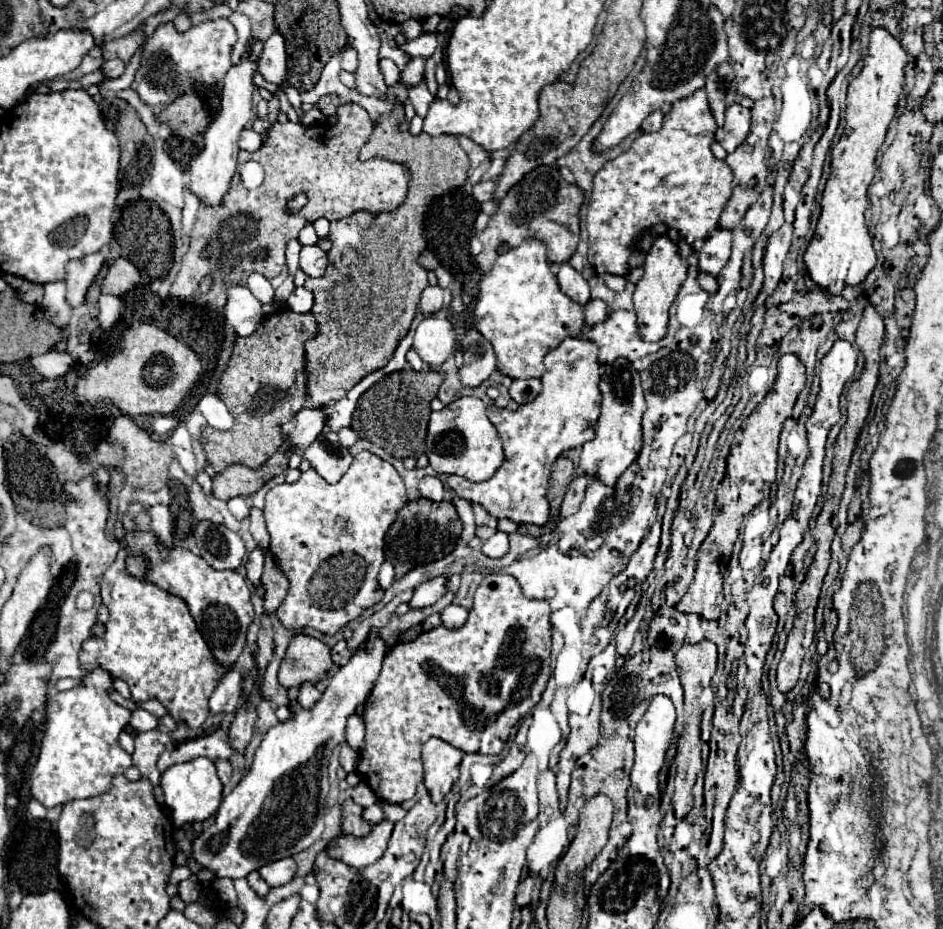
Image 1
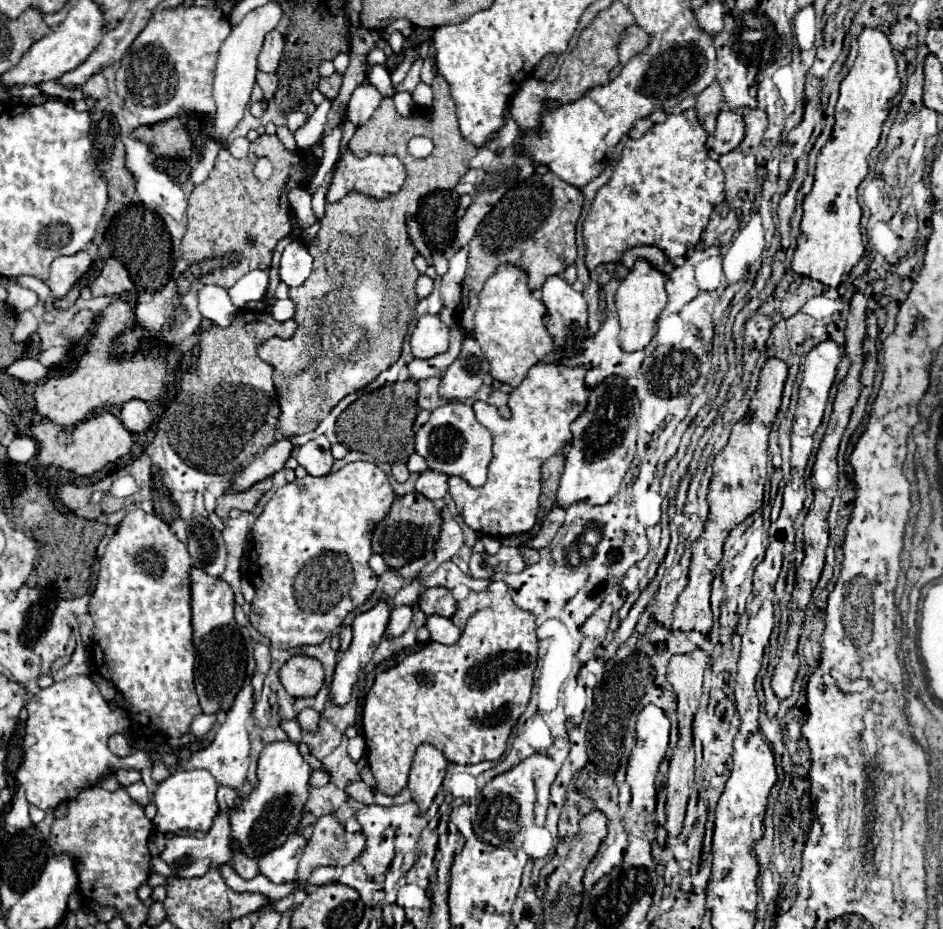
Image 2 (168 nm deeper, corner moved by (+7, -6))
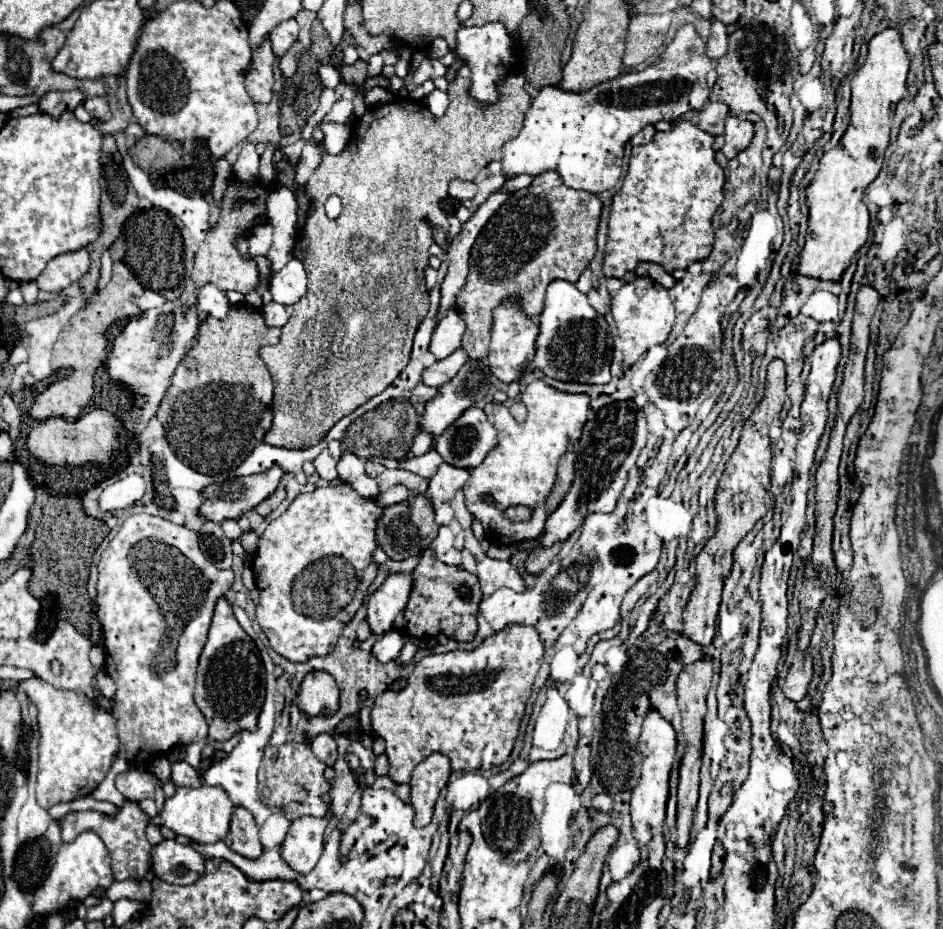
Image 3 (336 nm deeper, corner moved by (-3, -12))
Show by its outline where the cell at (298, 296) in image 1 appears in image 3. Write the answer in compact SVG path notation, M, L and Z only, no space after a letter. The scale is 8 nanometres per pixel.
M266 302L264 304L264 320L268 326L284 326L288 322L288 314L286 308L276 304L276 302Z

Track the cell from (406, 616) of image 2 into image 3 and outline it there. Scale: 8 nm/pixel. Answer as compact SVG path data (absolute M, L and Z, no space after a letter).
M406 628L402 630L390 630L388 634L384 634L374 646L372 646L372 654L380 660L380 662L390 662L394 658L400 656L402 646L408 642L410 634Z

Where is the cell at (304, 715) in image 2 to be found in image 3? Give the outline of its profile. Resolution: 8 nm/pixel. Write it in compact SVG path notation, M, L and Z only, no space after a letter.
M326 732L318 734L312 740L312 750L314 750L318 760L326 762L328 766L334 764L334 760L336 760L336 742L334 742L334 738L330 734L326 734Z

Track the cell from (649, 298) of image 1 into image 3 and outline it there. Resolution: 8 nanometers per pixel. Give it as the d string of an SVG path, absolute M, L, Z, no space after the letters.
M638 276L634 282L624 284L612 298L610 312L614 316L622 342L622 366L632 366L646 350L664 344L674 326L674 302L670 300L668 290L648 276Z

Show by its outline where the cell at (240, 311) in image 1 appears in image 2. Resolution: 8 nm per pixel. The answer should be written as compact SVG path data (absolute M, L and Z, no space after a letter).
M214 284L200 288L198 310L204 318L212 320L218 326L230 326L234 312L238 312L238 308L230 302L228 292L224 288L214 286Z

